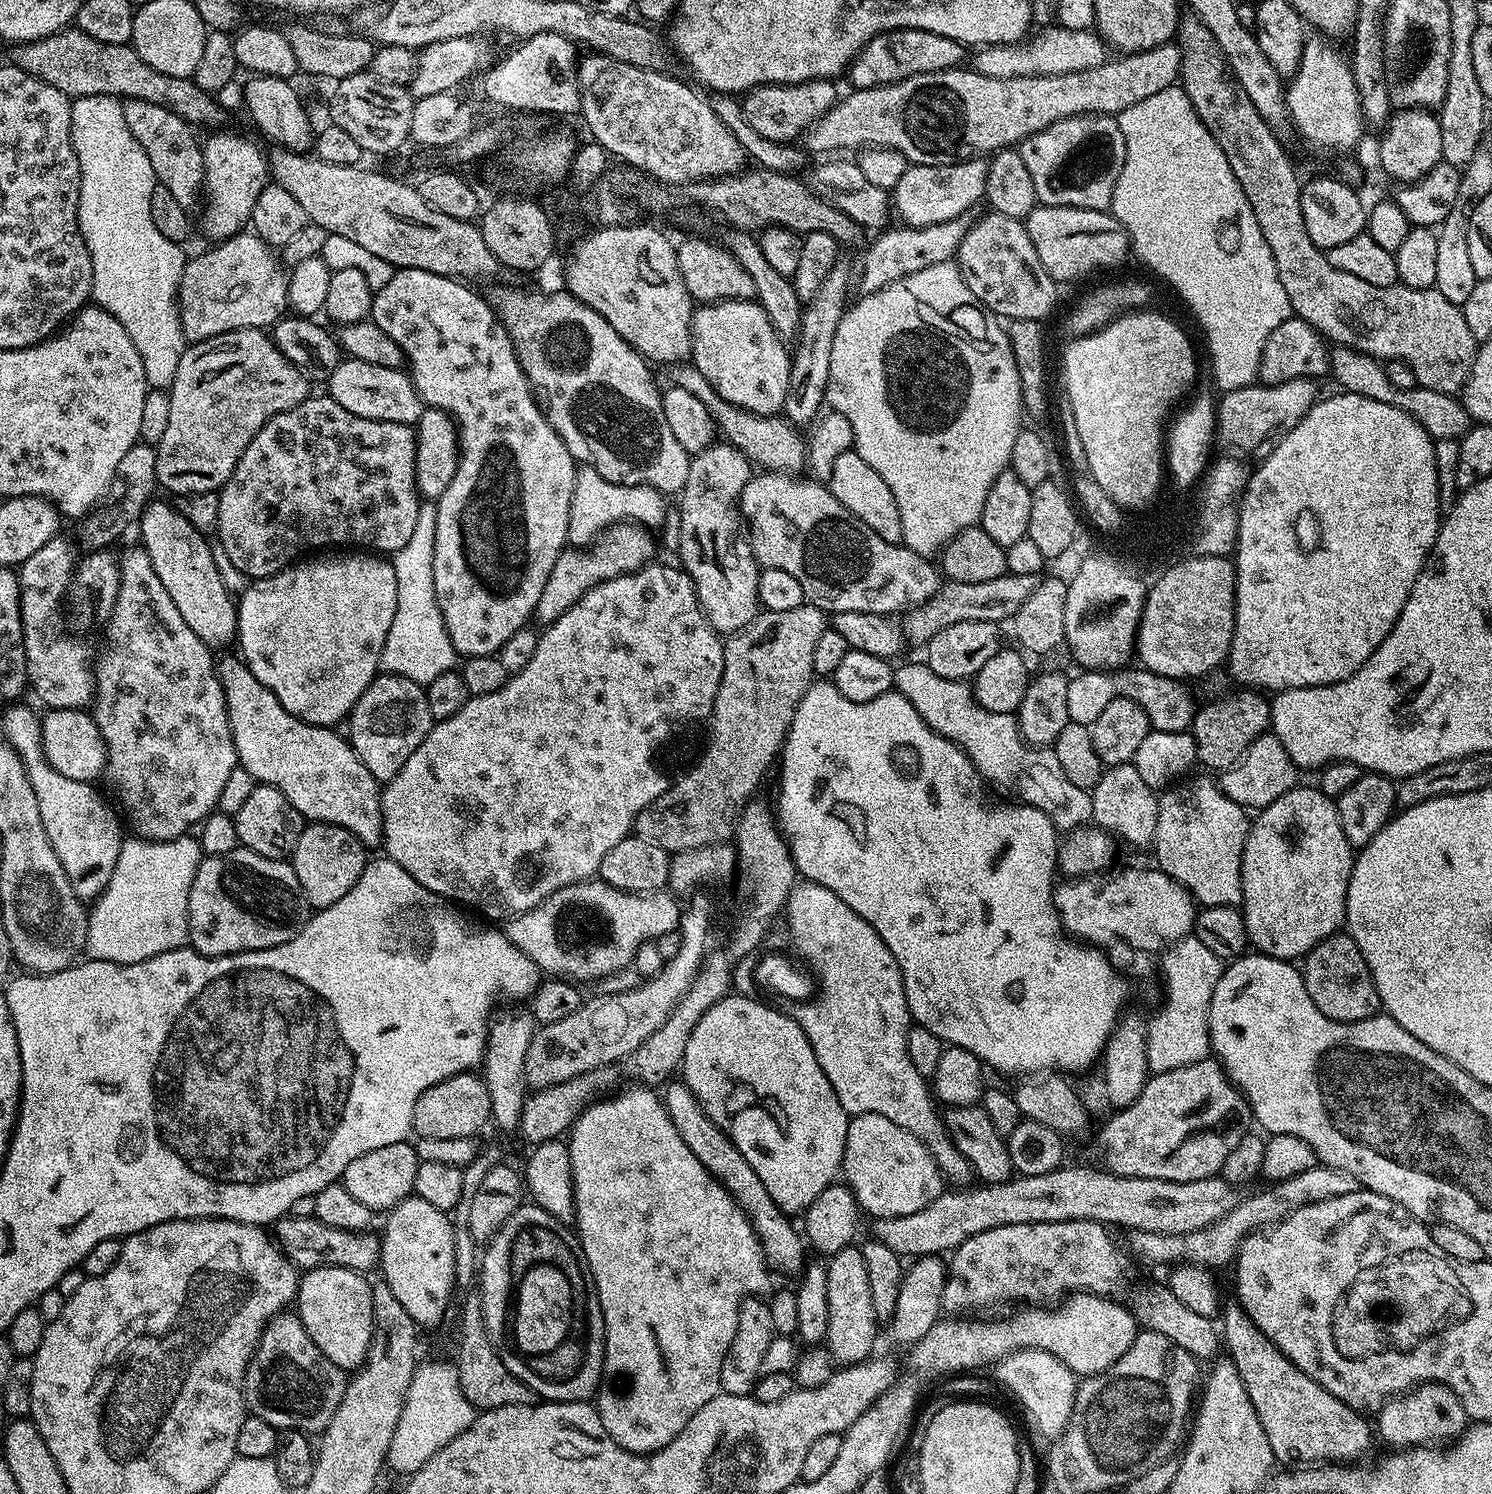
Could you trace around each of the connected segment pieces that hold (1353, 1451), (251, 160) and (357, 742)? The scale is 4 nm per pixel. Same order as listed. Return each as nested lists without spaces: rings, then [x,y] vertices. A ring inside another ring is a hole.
[[[1239,1303],[1223,1305],[1222,1348],[1227,1359],[1238,1366],[1246,1394],[1254,1402],[1258,1422],[1270,1438],[1270,1450],[1277,1461],[1284,1466],[1292,1462],[1312,1462],[1314,1460],[1356,1460],[1368,1452],[1374,1440],[1374,1428],[1361,1413],[1356,1412],[1346,1402],[1334,1398],[1330,1390],[1318,1386],[1314,1378],[1302,1374],[1278,1351],[1272,1342],[1252,1324]]]
[[[220,130],[207,141],[203,141],[204,149],[204,187],[203,195],[206,197],[206,203],[203,205],[204,217],[201,218],[200,224],[204,227],[206,235],[212,239],[212,242],[229,240],[231,236],[238,236],[245,231],[246,225],[251,221],[254,202],[258,202],[258,194],[270,182],[270,173],[268,171],[268,157],[252,140],[247,140],[244,136],[235,136],[229,130]]]
[[[378,674],[352,707],[346,720],[346,736],[362,766],[366,766],[376,780],[387,782],[396,777],[402,766],[406,766],[406,758],[410,758],[410,754],[422,746],[433,723],[426,691],[421,685],[410,682],[410,678],[405,676]]]

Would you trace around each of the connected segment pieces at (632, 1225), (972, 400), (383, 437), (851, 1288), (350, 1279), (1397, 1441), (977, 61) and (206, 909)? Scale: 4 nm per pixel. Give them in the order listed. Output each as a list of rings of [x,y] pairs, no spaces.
[[[621,1087],[611,1098],[601,1098],[595,1104],[591,1104],[572,1123],[566,1143],[570,1154],[576,1207],[574,1228],[586,1254],[594,1286],[598,1290],[598,1302],[602,1306],[604,1319],[604,1375],[594,1397],[594,1407],[602,1418],[602,1426],[606,1426],[606,1434],[610,1434],[610,1438],[614,1438],[618,1446],[622,1446],[627,1452],[651,1454],[674,1442],[674,1438],[682,1434],[686,1422],[690,1422],[690,1418],[694,1418],[694,1414],[698,1414],[698,1410],[702,1410],[702,1406],[706,1406],[710,1398],[721,1395],[720,1371],[722,1362],[734,1342],[734,1334],[738,1330],[740,1308],[745,1300],[764,1294],[760,1292],[769,1291],[770,1265],[764,1258],[764,1248],[752,1229],[748,1215],[741,1210],[736,1199],[715,1180],[710,1170],[706,1170],[706,1166],[702,1166],[702,1162],[698,1162],[698,1158],[690,1154],[686,1142],[678,1138],[678,1130],[674,1130],[674,1122],[670,1122],[666,1114],[663,1099],[657,1093],[655,1096],[652,1093],[655,1091],[651,1087],[628,1087],[632,1088]]]
[[[949,262],[918,270],[918,274],[910,274],[882,290],[861,295],[859,298],[861,300],[857,304],[855,301],[844,313],[844,317],[838,322],[838,334],[834,334],[834,347],[830,350],[826,404],[831,411],[846,416],[853,427],[854,450],[882,476],[886,485],[890,486],[901,515],[904,547],[914,550],[914,554],[919,556],[932,558],[943,552],[944,547],[959,532],[973,527],[979,521],[982,506],[986,506],[986,494],[990,494],[990,486],[994,486],[998,474],[1005,472],[1012,463],[1014,438],[1018,438],[1022,430],[1020,416],[1022,417],[1024,412],[1018,366],[1014,362],[1005,325],[981,304],[970,290],[970,286],[966,286],[955,263]]]
[[[312,394],[298,406],[267,420],[262,430],[254,434],[250,446],[246,446],[242,458],[238,458],[234,474],[230,474],[230,478],[218,490],[218,522],[215,535],[220,536],[219,547],[226,550],[230,562],[234,562],[234,566],[238,566],[238,570],[242,570],[244,576],[261,580],[287,568],[293,563],[294,558],[304,554],[299,552],[304,552],[307,548],[320,550],[323,549],[320,548],[323,544],[357,544],[360,547],[357,549],[360,550],[371,550],[376,554],[394,554],[402,550],[402,546],[406,546],[410,533],[414,531],[421,503],[422,497],[416,491],[416,434],[413,425],[355,416],[350,414],[350,410],[338,406],[338,402],[334,402],[331,396]]]
[[[849,1246],[838,1250],[838,1254],[827,1257],[826,1267],[826,1302],[830,1305],[830,1318],[826,1326],[826,1349],[837,1365],[861,1364],[863,1360],[873,1355],[872,1343],[876,1340],[878,1321],[874,1314],[874,1302],[870,1298],[870,1281],[866,1275],[866,1258],[859,1247]]]
[[[310,1268],[299,1277],[296,1285],[294,1301],[295,1315],[300,1317],[302,1326],[310,1338],[314,1338],[314,1346],[334,1362],[334,1366],[345,1370],[359,1369],[368,1356],[374,1326],[374,1310],[372,1309],[372,1284],[361,1273],[352,1272],[349,1268]]]
[[[1421,1384],[1420,1387],[1412,1389],[1411,1392],[1403,1396],[1393,1396],[1392,1399],[1384,1403],[1374,1416],[1374,1428],[1380,1436],[1391,1447],[1396,1450],[1407,1450],[1421,1446],[1440,1446],[1443,1440],[1447,1442],[1455,1441],[1464,1435],[1465,1428],[1469,1427],[1470,1421],[1458,1394],[1450,1390],[1450,1386],[1445,1384]]]
[[[1048,26],[1038,36],[1019,44],[990,44],[979,49],[971,67],[986,78],[1026,78],[1027,76],[1054,76],[1070,74],[1080,70],[1094,70],[1110,60],[1110,49],[1099,32],[1083,28],[1070,30],[1059,26]]]
[[[237,846],[225,856],[204,856],[196,866],[192,885],[188,888],[188,944],[203,956],[237,956],[240,952],[257,952],[290,942],[304,929],[310,909],[302,894],[298,874],[288,860],[266,858],[254,850]]]

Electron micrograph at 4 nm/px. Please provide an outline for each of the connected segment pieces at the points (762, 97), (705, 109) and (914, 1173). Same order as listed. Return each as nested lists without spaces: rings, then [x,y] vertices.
[[[807,80],[801,84],[764,84],[743,97],[746,119],[762,138],[796,142],[836,105],[838,93],[832,80]]]
[[[590,54],[590,57],[579,61],[577,65],[577,72],[579,74],[579,90],[580,90],[580,116],[584,118],[584,122],[593,135],[593,141],[600,144],[609,155],[622,159],[625,165],[633,167],[636,171],[641,171],[653,178],[654,180],[666,186],[676,186],[672,184],[681,184],[681,186],[689,183],[696,183],[699,180],[716,179],[722,176],[735,175],[737,172],[743,171],[748,157],[741,148],[738,140],[734,138],[732,132],[727,128],[722,120],[718,118],[709,101],[702,98],[696,91],[686,86],[682,81],[672,78],[669,73],[663,71],[656,71],[650,69],[642,69],[626,62],[618,61],[610,56],[603,56],[599,54]]]
[[[862,1114],[849,1119],[842,1180],[856,1195],[856,1203],[872,1218],[914,1214],[946,1188],[927,1146],[914,1138],[910,1130],[902,1130],[890,1118],[882,1118],[882,1114]]]

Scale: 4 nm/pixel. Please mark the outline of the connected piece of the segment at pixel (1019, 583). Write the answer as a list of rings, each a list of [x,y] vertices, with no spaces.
[[[1009,572],[982,583],[947,581],[928,602],[911,609],[905,615],[906,620],[903,619],[902,622],[905,639],[911,645],[914,643],[924,646],[939,631],[957,622],[990,621],[1000,624],[1009,621],[1016,615],[1018,608],[1030,596],[1039,581],[1040,578],[1036,575],[1014,575]]]

